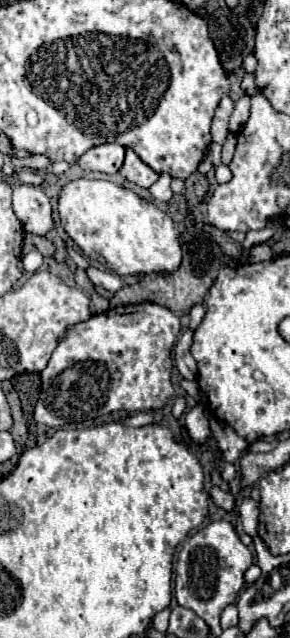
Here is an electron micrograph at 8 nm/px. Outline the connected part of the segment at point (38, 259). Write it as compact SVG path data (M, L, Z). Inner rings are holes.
M32 250L32 252L28 252L28 254L22 258L22 264L24 264L24 270L32 274L32 272L36 272L36 270L42 266L42 254L36 252L36 250Z

